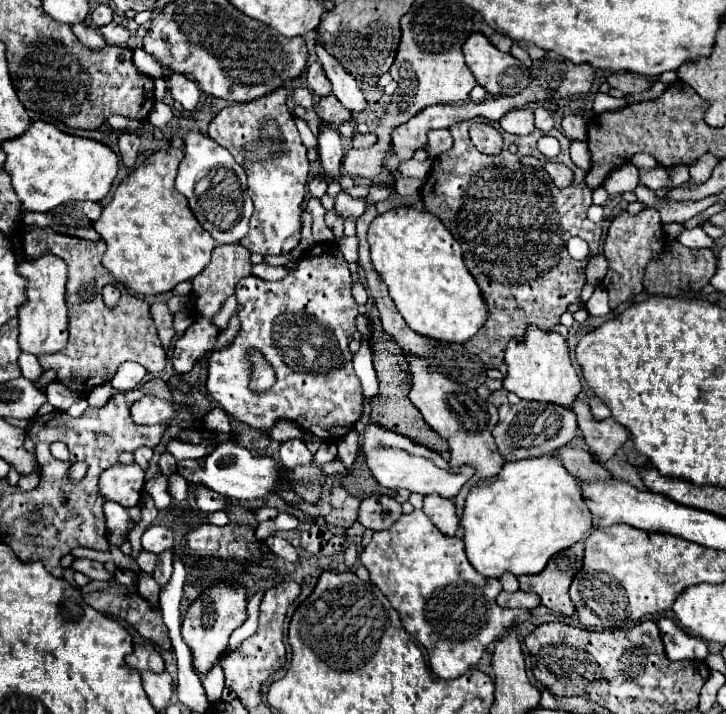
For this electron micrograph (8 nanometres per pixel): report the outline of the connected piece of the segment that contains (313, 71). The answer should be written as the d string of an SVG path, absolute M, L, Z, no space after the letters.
M316 61L308 67L308 73L306 73L306 79L308 79L308 89L320 97L326 97L332 93L330 89L330 81L322 69L322 65Z

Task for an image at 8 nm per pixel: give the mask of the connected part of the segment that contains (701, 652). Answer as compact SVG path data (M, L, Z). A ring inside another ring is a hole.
M662 617L658 621L660 637L666 649L666 659L670 661L682 661L682 659L696 659L704 661L708 655L708 647L702 639L690 637L684 629L680 629L672 619Z

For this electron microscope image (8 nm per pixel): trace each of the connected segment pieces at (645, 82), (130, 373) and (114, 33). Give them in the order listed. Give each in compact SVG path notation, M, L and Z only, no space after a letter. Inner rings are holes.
M626 71L612 73L612 75L608 77L608 85L624 91L626 95L628 95L628 93L640 93L640 91L648 89L650 83L652 83L652 79L642 77L642 75L636 75L636 73L626 73Z
M128 361L128 363L122 363L118 367L118 371L116 371L116 375L112 377L110 383L118 391L130 391L130 389L136 389L142 383L144 375L146 375L146 369L142 369L142 365Z
M112 21L110 25L104 25L100 29L100 33L106 39L106 43L110 43L110 45L126 45L126 41L130 37L128 31L126 31L126 27L120 25L120 23L116 23L116 21Z

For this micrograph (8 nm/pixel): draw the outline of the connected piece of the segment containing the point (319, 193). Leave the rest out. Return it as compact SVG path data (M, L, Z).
M316 177L316 179L312 179L312 181L308 183L308 195L310 195L310 197L316 197L316 199L322 199L322 197L326 195L326 187L328 187L326 179Z

